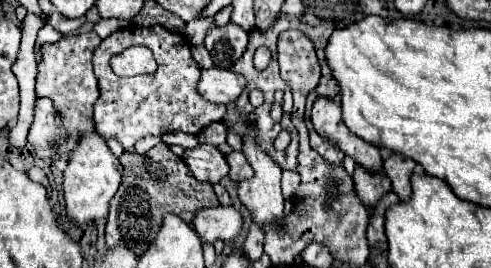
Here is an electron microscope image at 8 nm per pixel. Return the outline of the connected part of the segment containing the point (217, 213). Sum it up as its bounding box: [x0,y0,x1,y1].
[194,207,242,243]

